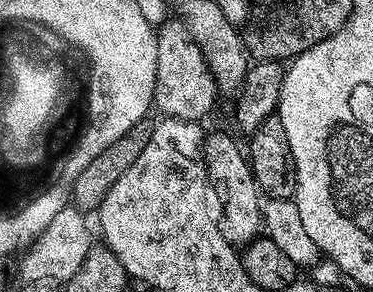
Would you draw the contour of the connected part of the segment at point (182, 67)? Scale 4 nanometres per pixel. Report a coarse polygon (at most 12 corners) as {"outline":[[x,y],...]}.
{"outline":[[185,22],[156,30],[153,99],[165,117],[204,122],[219,98]]}

